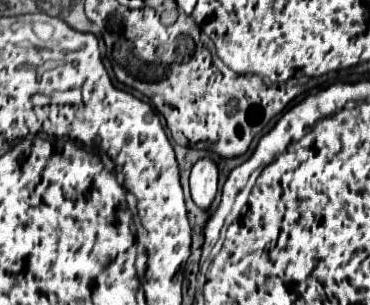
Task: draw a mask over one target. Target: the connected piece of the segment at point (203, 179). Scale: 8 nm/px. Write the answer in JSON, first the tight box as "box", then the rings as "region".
{"box":[190,157,218,209],"region":[[[208,157],[198,159],[190,173],[190,191],[194,203],[202,209],[208,209],[216,197],[216,187],[218,187],[218,165]]]}

